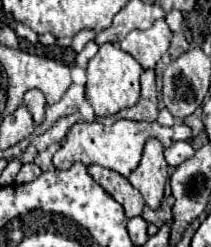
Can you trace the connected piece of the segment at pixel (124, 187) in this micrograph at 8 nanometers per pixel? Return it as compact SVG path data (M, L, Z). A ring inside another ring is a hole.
M89 166L87 168L89 176L101 184L101 188L113 196L125 210L125 216L127 218L133 218L133 216L139 216L143 206L145 206L145 200L143 196L129 184L127 178L123 178L121 174L109 170L109 168L103 168L103 166Z

